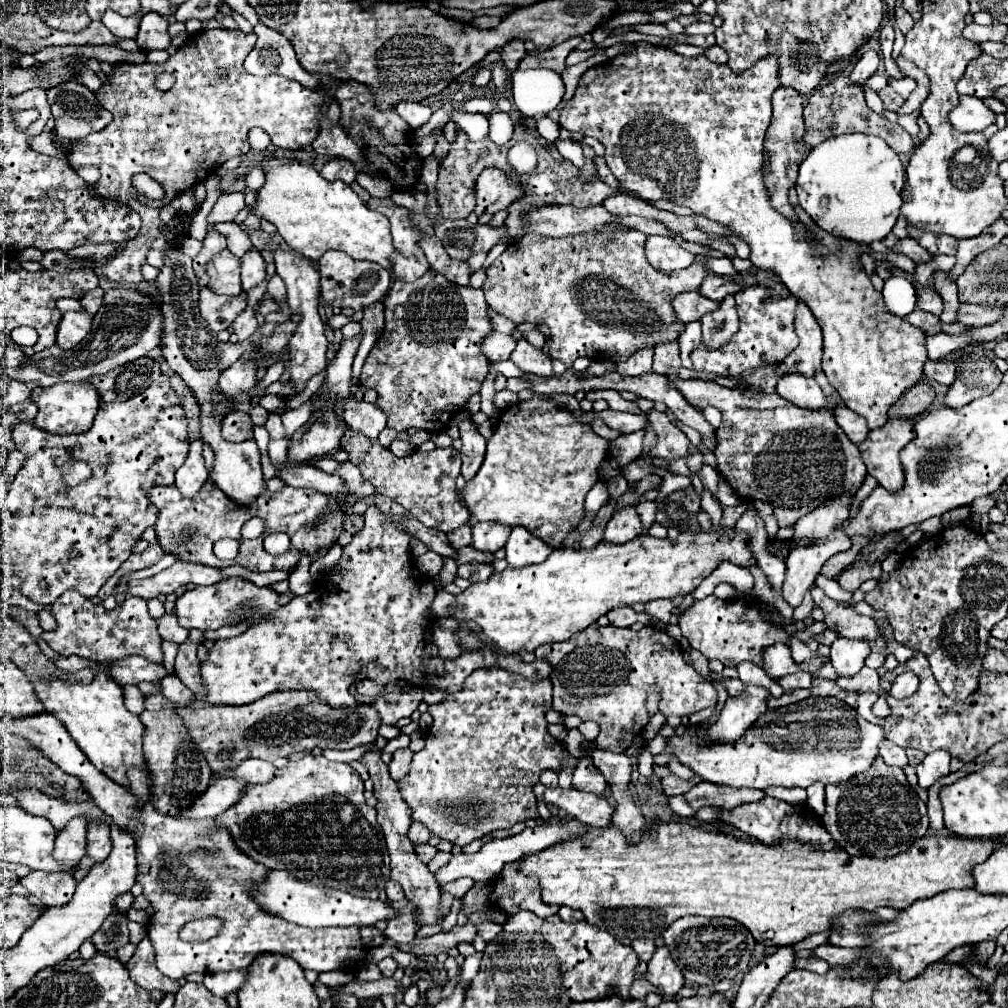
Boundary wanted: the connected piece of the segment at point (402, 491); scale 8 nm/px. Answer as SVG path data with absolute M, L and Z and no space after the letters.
M347 427L341 439L341 449L347 451L351 463L357 463L361 475L377 489L377 493L395 499L395 503L401 503L423 525L449 533L469 521L469 511L459 503L455 487L455 479L461 473L461 457L457 449L435 447L429 453L415 451L409 457L401 459L385 449L379 441L367 443L367 437L353 431L351 427Z

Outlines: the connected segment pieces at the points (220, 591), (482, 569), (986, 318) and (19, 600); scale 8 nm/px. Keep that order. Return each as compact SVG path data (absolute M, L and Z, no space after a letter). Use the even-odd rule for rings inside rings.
M229 577L217 585L209 587L195 587L193 591L185 591L175 605L175 613L179 617L179 625L185 629L221 629L223 625L235 625L247 621L249 625L263 619L265 613L273 613L279 609L277 593L269 587L255 587L251 581L241 577Z
M465 563L458 564L457 575L463 579L469 579L473 583L477 581L487 581L493 573L491 563Z
M959 305L957 321L969 327L983 327L995 323L1005 307L987 307L987 305Z
M14 590L12 595L5 602L9 605L20 606L28 611L33 611L33 612L37 612L37 613L43 609L49 609L49 607L50 607L50 606L37 604L37 603L27 599L27 597L21 595L21 593L17 590Z

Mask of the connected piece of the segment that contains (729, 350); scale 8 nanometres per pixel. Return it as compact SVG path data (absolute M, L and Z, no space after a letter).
M747 287L745 291L735 295L735 301L741 321L739 331L733 335L731 343L721 349L707 349L705 345L701 345L697 351L693 351L691 361L695 369L713 371L719 375L737 375L755 367L777 365L797 347L797 335L793 329L793 313L797 307L795 297L775 299L765 287Z

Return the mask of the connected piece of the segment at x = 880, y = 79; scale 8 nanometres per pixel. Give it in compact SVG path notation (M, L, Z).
M875 73L873 77L869 77L863 85L861 85L861 89L867 89L867 87L871 87L871 89L875 89L875 91L879 91L879 89L883 89L887 85L887 75L883 75L883 73Z

